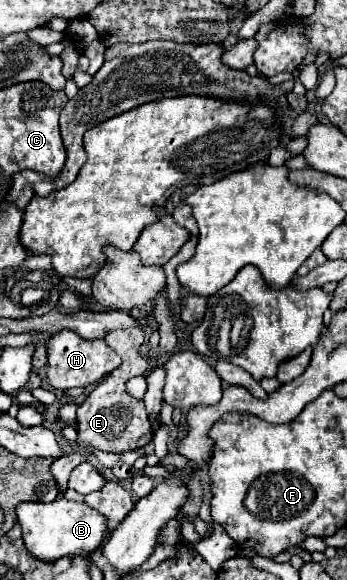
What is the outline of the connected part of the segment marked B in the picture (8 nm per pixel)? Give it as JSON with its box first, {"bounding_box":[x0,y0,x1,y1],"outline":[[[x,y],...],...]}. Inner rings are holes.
{"bounding_box":[16,496,108,562],"outline":[[[58,496],[50,504],[22,502],[16,508],[16,514],[28,552],[46,562],[58,560],[62,556],[90,558],[90,554],[100,548],[102,538],[108,534],[108,520],[104,516],[100,516],[84,502],[70,502],[64,496]]]}

